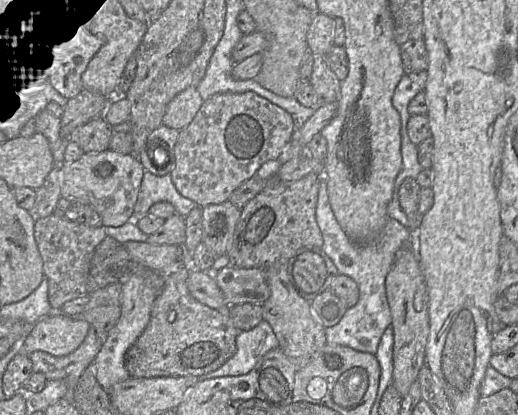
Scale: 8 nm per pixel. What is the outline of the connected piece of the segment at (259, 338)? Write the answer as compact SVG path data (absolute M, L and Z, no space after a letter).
M263 319L254 328L238 332L236 352L221 367L197 377L200 381L247 374L269 350L278 346L279 342L270 324Z

